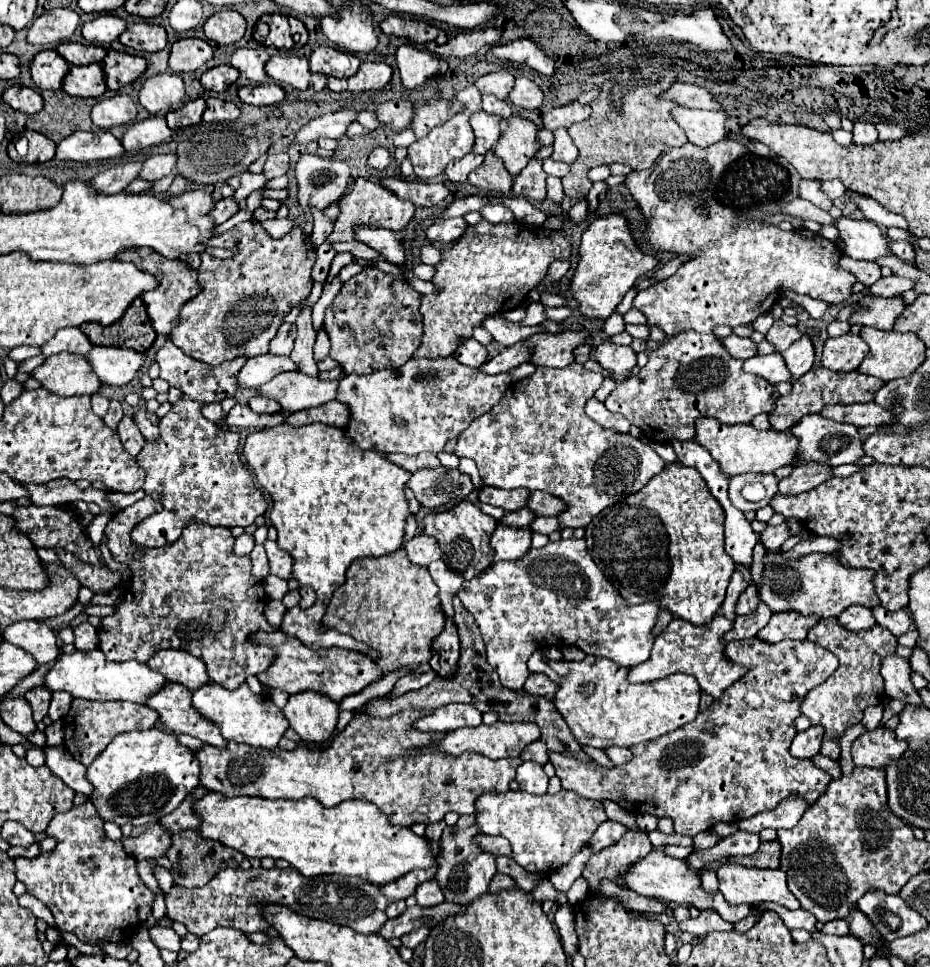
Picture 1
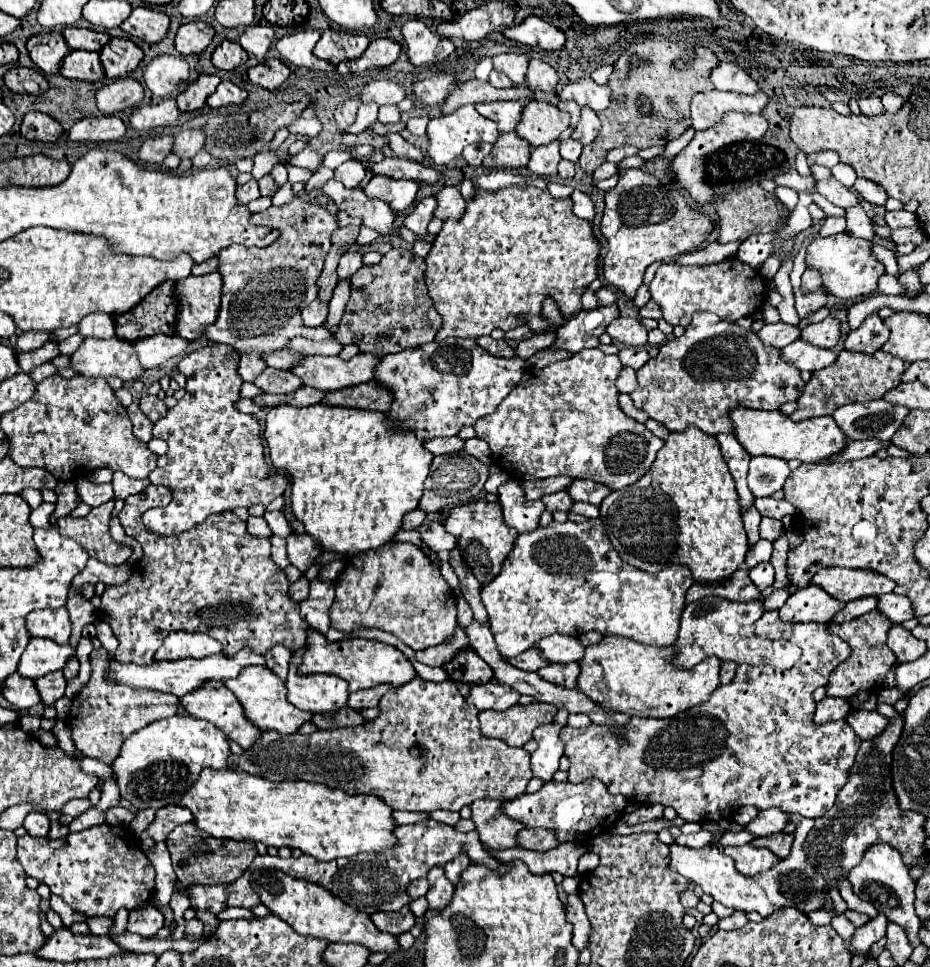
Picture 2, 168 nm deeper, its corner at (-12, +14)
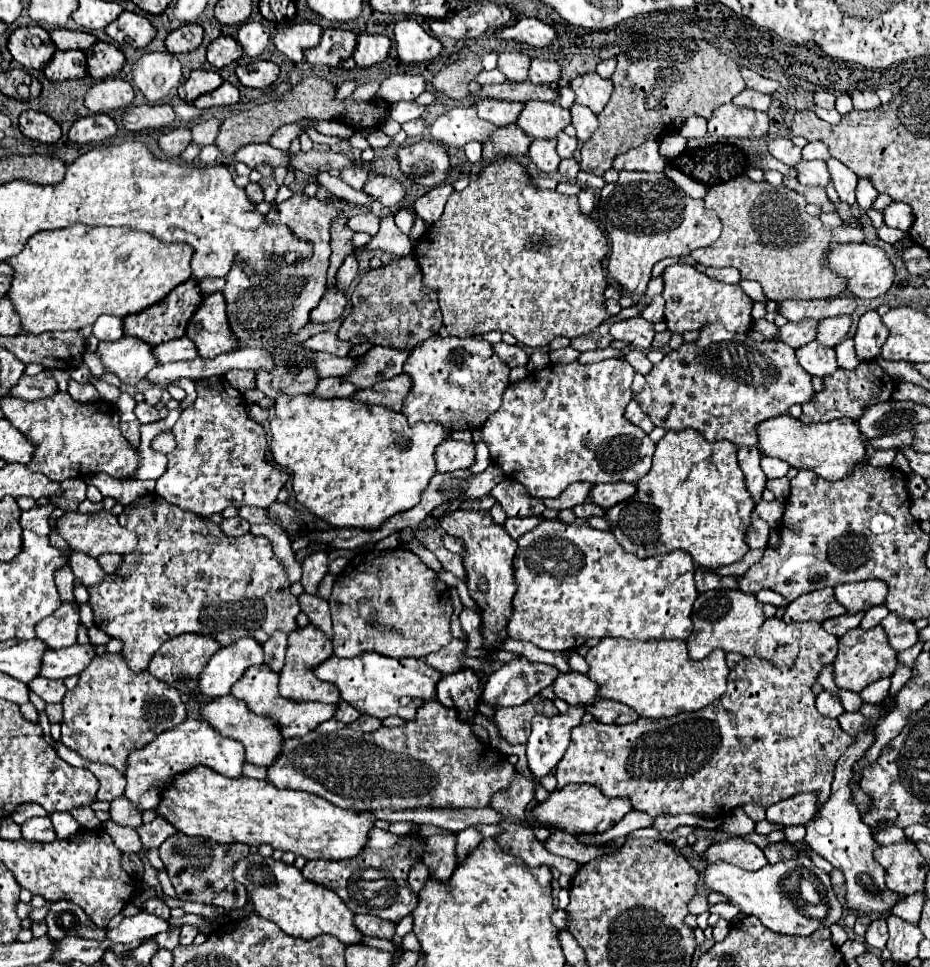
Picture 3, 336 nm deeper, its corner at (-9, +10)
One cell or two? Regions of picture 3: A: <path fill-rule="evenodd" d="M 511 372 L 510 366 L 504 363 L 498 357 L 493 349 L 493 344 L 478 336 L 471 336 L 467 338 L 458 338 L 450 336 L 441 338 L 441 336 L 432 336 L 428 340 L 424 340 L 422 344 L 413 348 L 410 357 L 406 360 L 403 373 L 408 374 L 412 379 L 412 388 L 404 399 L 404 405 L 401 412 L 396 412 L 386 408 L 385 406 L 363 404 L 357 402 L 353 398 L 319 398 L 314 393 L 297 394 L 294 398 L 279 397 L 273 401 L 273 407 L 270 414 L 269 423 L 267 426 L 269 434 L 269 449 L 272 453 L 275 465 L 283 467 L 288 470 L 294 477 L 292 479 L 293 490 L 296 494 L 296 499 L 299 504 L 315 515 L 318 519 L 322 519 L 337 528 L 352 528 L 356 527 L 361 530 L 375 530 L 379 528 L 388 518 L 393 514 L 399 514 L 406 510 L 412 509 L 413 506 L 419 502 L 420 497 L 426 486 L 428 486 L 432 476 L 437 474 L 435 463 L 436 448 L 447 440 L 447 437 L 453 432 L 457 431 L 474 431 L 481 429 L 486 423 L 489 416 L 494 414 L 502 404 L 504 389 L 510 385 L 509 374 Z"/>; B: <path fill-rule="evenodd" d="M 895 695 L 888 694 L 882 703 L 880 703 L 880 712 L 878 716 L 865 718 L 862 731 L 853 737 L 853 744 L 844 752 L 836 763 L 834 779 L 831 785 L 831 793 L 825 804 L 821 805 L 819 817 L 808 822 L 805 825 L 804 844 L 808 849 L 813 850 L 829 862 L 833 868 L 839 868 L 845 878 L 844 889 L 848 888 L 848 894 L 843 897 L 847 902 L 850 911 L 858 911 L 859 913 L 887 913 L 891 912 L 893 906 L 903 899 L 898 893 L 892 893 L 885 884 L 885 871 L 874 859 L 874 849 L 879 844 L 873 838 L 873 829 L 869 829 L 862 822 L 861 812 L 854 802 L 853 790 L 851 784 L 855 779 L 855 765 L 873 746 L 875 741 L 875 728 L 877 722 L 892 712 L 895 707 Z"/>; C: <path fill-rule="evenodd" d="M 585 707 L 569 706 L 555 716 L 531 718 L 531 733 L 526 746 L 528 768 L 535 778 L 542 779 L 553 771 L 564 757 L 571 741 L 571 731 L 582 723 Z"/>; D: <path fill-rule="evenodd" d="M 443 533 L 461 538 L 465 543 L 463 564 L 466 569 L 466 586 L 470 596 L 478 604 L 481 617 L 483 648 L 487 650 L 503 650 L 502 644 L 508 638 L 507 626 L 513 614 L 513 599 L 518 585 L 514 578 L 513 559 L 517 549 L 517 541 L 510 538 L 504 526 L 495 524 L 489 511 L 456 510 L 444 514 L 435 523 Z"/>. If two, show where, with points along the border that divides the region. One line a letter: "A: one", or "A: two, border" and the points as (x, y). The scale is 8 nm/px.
A: two, border (401, 412), (410, 423), (415, 421), (438, 422), (443, 426), (448, 435)
B: one
C: one
D: one

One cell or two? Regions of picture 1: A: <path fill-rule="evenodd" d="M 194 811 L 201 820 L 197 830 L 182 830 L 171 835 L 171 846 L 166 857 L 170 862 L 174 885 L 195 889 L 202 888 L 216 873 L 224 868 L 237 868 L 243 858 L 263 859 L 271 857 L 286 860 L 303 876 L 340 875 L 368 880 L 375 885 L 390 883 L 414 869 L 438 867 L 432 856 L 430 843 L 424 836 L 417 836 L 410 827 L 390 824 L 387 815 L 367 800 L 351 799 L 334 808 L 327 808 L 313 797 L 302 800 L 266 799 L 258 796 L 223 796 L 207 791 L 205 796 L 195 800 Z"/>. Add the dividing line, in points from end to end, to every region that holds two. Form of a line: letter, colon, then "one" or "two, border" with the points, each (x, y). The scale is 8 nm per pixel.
A: two, border (197, 830), (203, 838), (216, 840), (245, 856)

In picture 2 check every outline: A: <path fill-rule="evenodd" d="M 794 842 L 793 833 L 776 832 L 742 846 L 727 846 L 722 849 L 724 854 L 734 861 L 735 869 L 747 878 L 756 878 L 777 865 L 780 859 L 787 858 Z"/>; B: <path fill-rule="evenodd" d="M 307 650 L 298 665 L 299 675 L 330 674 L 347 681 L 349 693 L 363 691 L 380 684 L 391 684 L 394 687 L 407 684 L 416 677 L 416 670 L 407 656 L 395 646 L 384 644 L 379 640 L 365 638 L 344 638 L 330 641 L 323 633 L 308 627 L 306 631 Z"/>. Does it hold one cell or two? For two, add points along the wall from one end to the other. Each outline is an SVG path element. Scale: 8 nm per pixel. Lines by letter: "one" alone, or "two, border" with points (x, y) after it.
A: two, border (750, 845), (767, 847), (780, 858)
B: one

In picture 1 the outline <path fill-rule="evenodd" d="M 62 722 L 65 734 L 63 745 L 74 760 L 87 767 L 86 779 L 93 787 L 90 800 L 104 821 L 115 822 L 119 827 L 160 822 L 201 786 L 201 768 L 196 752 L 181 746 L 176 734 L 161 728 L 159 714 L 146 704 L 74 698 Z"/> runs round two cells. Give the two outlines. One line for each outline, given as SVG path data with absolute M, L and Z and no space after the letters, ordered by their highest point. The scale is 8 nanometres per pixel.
M74 698L62 722L65 734L63 745L67 752L74 760L89 767L118 735L125 732L150 730L159 726L159 714L146 704Z
M161 726L150 730L125 732L114 738L103 753L87 767L86 779L92 784L92 804L104 821L111 821L123 826L148 825L160 822L161 818L179 807L187 796L200 787L200 763L196 752L181 746L176 734L165 731Z

